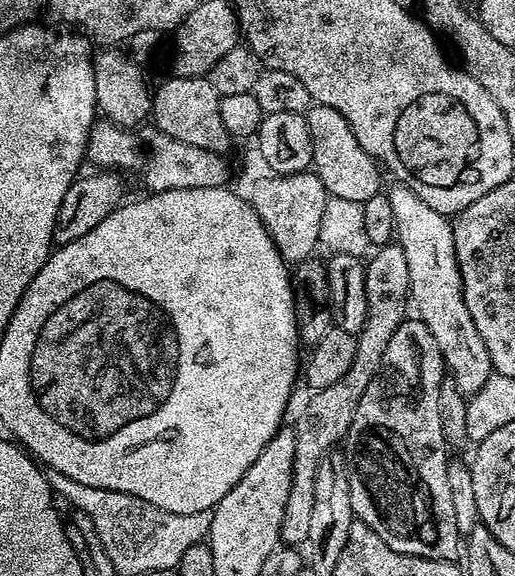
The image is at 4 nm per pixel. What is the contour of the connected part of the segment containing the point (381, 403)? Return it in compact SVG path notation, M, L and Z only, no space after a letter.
M406 319L394 331L390 343L386 343L386 355L372 376L362 403L354 411L354 419L342 445L348 459L350 475L350 503L353 514L364 521L394 551L409 553L415 557L445 560L444 548L448 545L448 533L458 534L453 500L447 478L450 449L445 444L442 420L438 411L439 385L446 376L444 359L434 343L434 335L419 319Z

